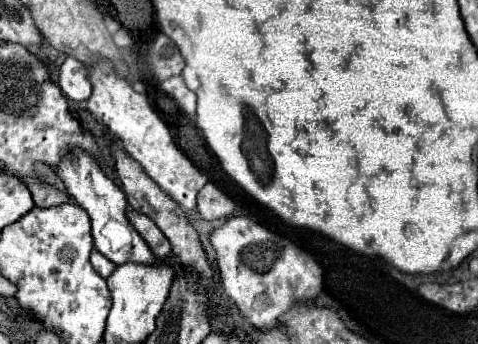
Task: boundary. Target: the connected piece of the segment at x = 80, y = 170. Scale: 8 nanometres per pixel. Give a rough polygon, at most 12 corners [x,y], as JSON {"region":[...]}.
{"region":[[85,150],[55,168],[117,266],[155,260],[125,216],[125,194]]}

